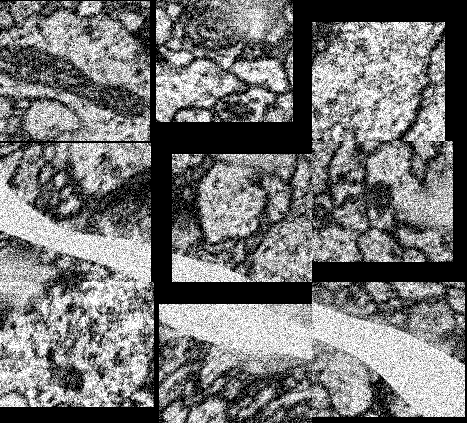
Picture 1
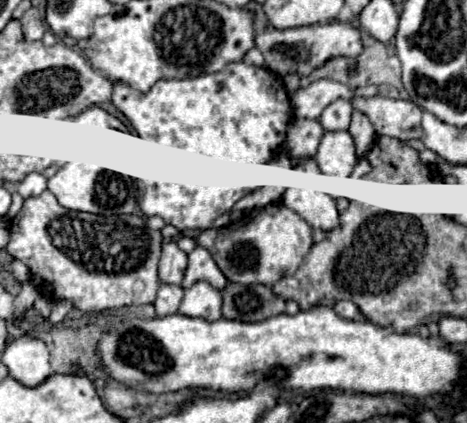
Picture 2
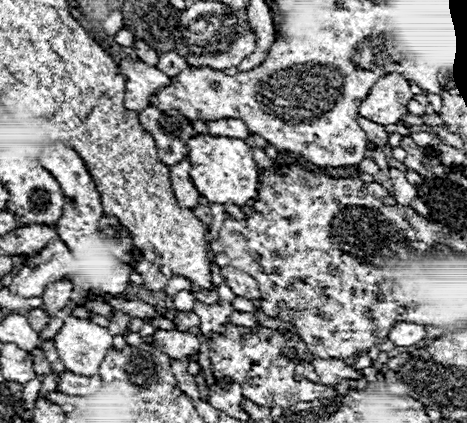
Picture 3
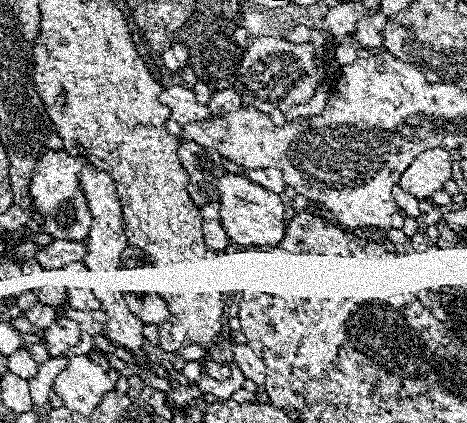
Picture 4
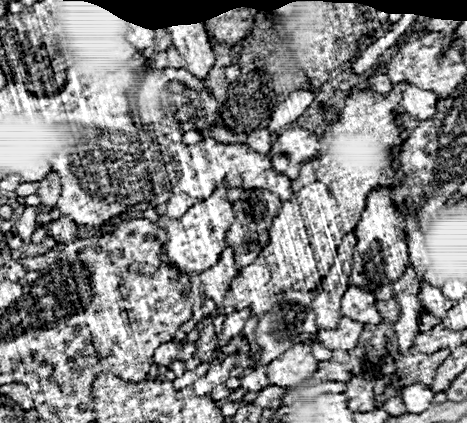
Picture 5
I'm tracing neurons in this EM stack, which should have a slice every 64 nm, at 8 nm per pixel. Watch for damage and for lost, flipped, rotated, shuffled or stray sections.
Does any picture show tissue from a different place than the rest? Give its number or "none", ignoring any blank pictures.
2

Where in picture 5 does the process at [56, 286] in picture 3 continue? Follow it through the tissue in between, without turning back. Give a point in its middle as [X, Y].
[359, 398]

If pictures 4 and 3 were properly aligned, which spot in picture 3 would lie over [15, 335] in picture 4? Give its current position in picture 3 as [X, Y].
[6, 309]

